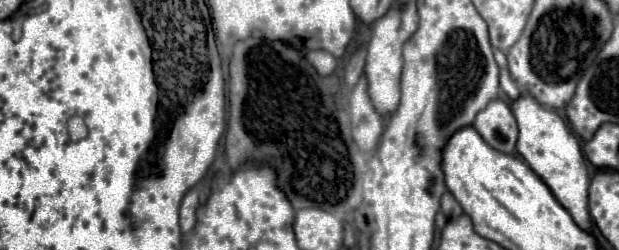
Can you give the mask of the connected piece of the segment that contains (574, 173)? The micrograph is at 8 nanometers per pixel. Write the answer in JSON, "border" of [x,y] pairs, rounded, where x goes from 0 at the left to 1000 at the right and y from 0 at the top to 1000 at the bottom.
{"border":[[[850,368],[827,400],[824,432],[827,456],[834,464],[840,528],[834,608],[863,680],[863,696],[872,704],[872,720],[892,760],[905,824],[924,856],[927,888],[940,920],[956,928],[956,888],[950,856],[950,672],[931,544],[918,520],[914,488],[895,440],[882,440],[866,392],[853,384]]]}

